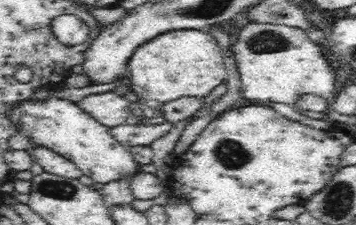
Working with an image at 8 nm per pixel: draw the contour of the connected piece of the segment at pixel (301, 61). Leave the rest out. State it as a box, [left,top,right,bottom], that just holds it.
[231,23,336,106]

